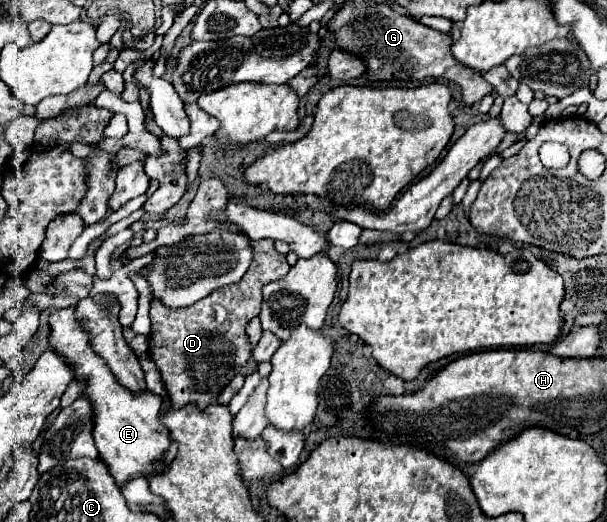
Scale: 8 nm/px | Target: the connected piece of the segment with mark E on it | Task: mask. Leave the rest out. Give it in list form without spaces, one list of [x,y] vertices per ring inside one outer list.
[[[75,305],[59,309],[49,315],[49,349],[61,355],[73,371],[73,379],[81,379],[85,383],[81,399],[91,403],[93,409],[93,439],[95,447],[99,449],[101,461],[109,465],[111,475],[115,477],[117,485],[127,483],[131,477],[137,475],[153,475],[161,467],[153,469],[151,463],[161,459],[163,451],[169,447],[171,439],[169,433],[159,423],[159,409],[163,399],[153,391],[145,389],[143,393],[135,393],[123,387],[115,375],[111,373],[109,365],[103,357],[99,357],[91,347],[91,333],[81,327],[81,321],[75,315]]]

